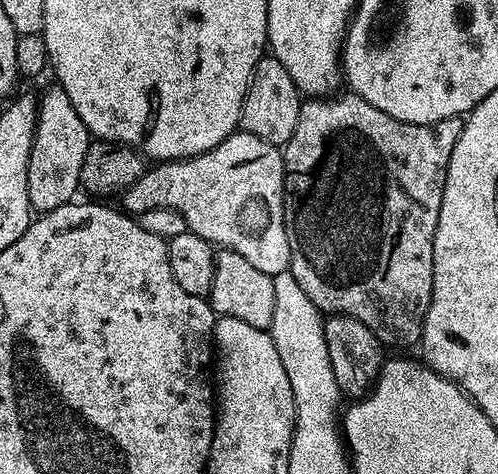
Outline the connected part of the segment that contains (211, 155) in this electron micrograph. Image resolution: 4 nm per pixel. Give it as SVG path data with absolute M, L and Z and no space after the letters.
M238 130L219 142L219 146L198 156L154 163L146 167L145 173L124 192L120 200L120 207L129 214L156 208L169 208L179 213L188 231L199 234L199 238L214 246L243 254L243 258L247 258L251 266L263 270L263 274L274 277L289 271L291 246L285 229L285 158L278 145L263 142L263 138L255 138L255 134Z

